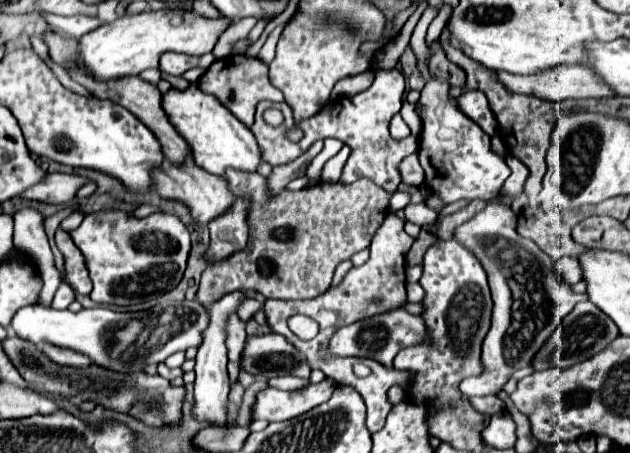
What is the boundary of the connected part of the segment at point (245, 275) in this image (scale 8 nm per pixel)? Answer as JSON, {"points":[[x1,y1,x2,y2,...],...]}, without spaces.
{"points":[[225,170,225,176,229,180,229,190,235,196,247,196,253,202,251,212,249,212,249,228,251,228,249,244,245,250,231,254,227,258,227,262,223,258,223,260,207,264,207,270,201,276,199,292,197,292,197,300,205,306,213,304,223,294,229,294,229,292,235,292,241,288,255,288,265,298,277,298,277,300,317,298,331,286,331,278,333,278,337,264,351,258,355,252,359,252,371,244,373,234,377,232,377,228,381,226,381,222,385,218,389,198,391,198,391,194,387,194,383,188,375,186,367,178,361,178,353,184,321,182,307,190,297,190,297,192,283,190,279,196,269,198,267,180,263,176,259,176,257,172,245,174,241,170]]}

